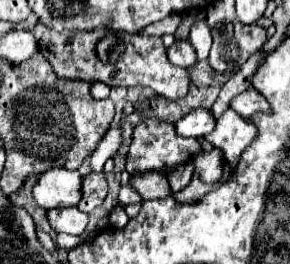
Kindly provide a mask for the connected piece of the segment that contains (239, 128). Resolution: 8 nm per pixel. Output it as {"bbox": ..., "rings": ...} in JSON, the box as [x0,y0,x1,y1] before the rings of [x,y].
{"bbox":[205,109,257,176],"rings":[[[227,109],[217,119],[215,129],[209,135],[205,135],[209,143],[213,143],[217,149],[225,153],[229,161],[230,176],[233,175],[232,170],[239,163],[239,157],[255,141],[255,137],[257,137],[257,127],[231,109]]]}

